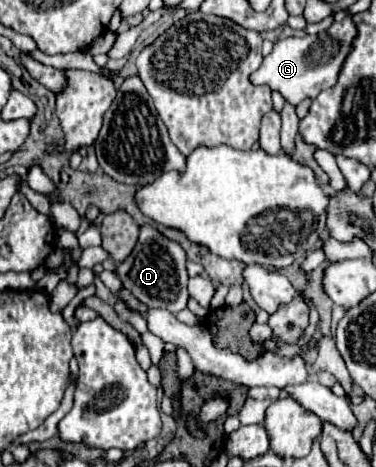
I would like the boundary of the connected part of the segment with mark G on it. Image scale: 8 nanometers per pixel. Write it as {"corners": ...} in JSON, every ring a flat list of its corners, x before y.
{"corners":[[345,17,343,21,335,21,327,31,319,35,279,39,271,55,267,55,263,65,251,75,251,81,255,85,269,85,273,91,279,91,289,103,299,105,305,97,317,97,323,89,329,89,337,83,341,63,345,63,345,55,349,55,355,35,357,27,353,19]]}

